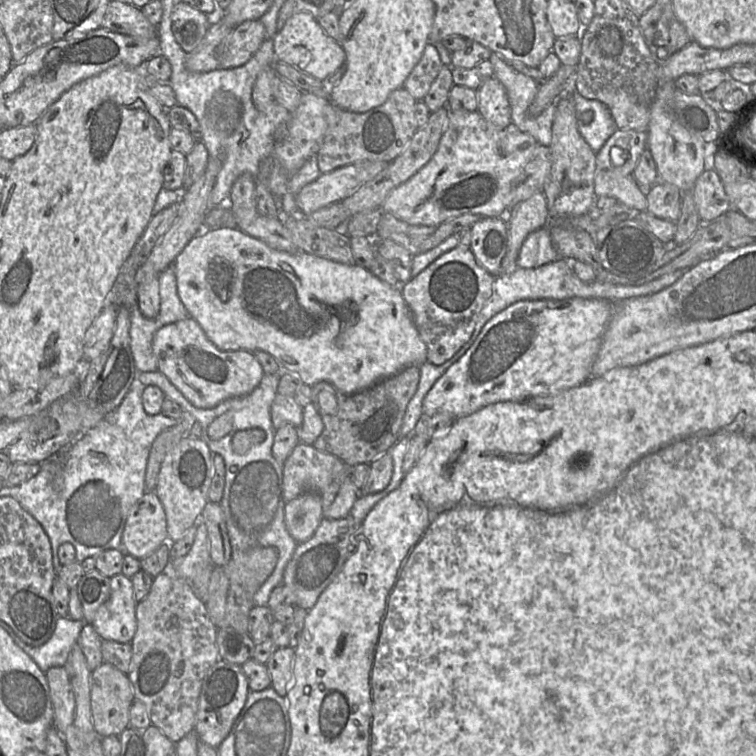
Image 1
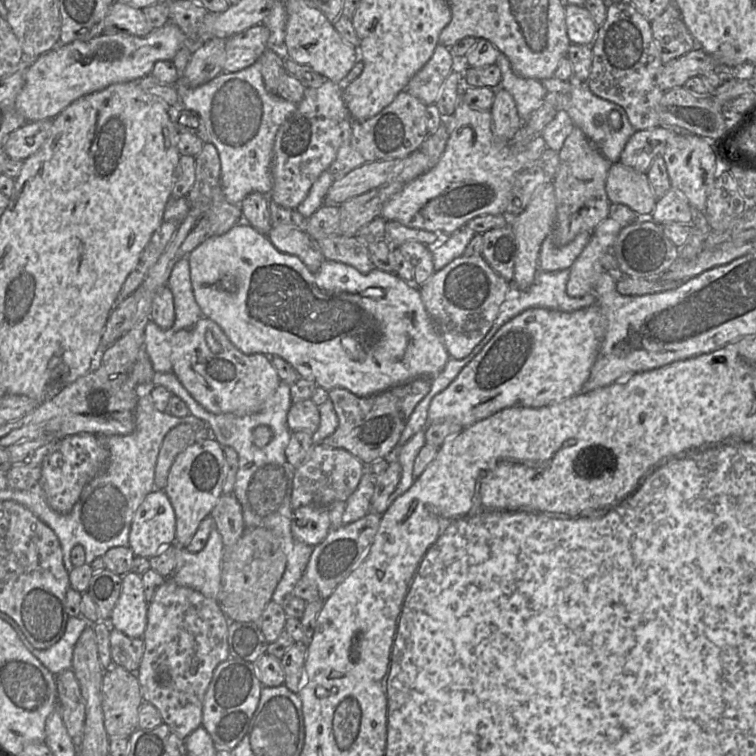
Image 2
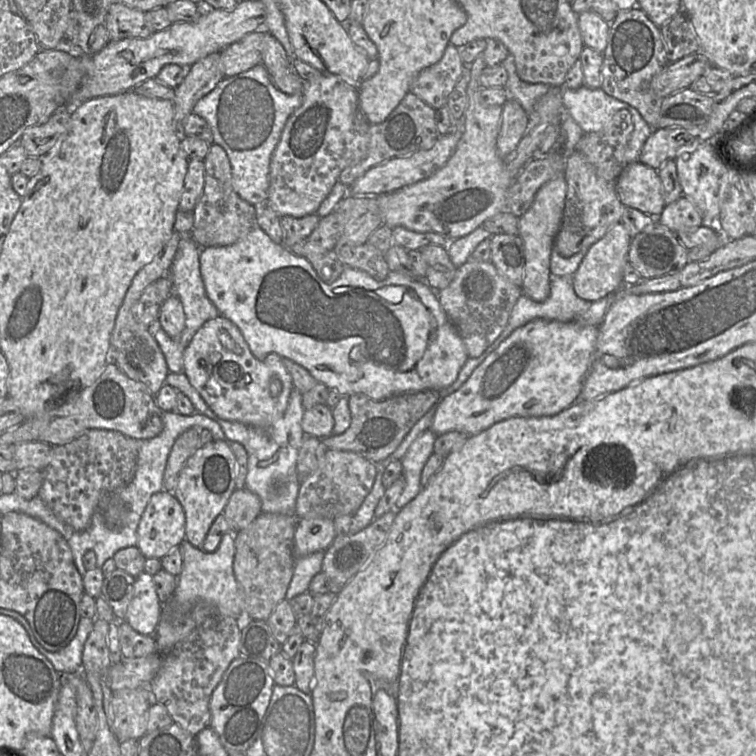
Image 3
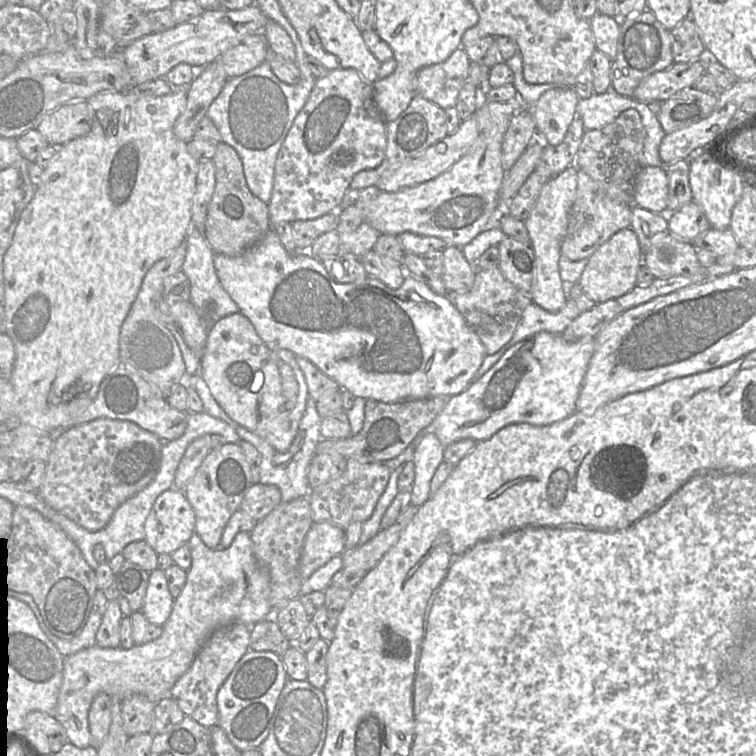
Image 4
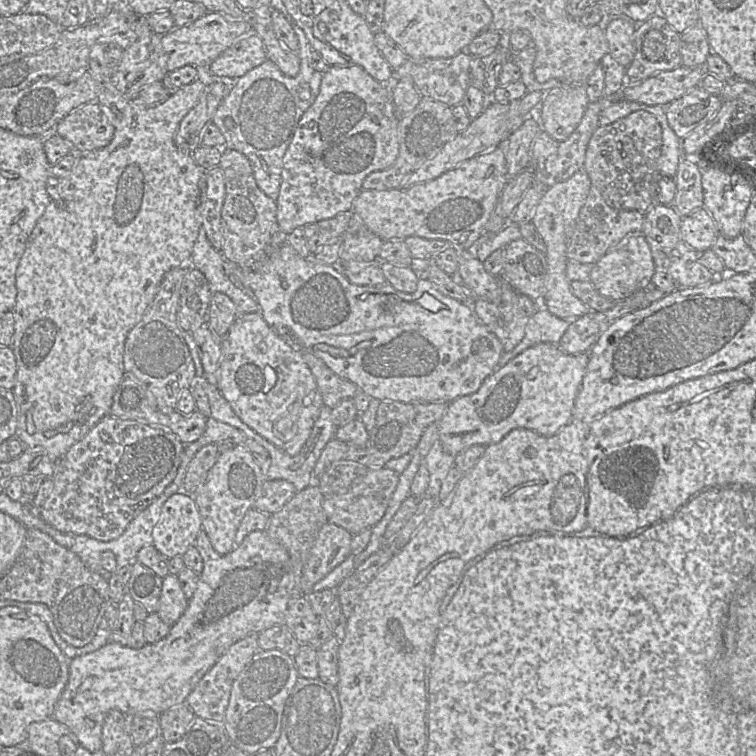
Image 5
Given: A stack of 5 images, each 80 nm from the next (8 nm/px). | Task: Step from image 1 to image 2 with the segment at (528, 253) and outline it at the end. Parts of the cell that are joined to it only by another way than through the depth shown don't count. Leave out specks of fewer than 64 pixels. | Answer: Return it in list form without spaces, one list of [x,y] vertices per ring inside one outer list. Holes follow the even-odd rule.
[[[555,225],[541,245],[538,260],[538,269],[541,271],[553,272],[569,269],[590,239],[589,233],[581,233],[569,244],[558,247],[553,240],[554,228]]]

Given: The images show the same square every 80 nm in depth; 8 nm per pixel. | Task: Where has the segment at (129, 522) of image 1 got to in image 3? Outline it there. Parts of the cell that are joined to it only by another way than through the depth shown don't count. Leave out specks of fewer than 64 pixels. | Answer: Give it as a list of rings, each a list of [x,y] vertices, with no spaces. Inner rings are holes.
[[[157,492],[150,498],[138,524],[136,547],[146,558],[161,559],[185,540],[185,512],[172,492]]]

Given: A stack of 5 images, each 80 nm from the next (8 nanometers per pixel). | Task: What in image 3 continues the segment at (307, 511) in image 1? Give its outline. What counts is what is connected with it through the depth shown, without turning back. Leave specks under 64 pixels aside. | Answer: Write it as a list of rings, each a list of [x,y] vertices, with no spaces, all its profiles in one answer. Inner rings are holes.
[[[299,519],[294,535],[296,557],[324,552],[337,536],[331,519]]]

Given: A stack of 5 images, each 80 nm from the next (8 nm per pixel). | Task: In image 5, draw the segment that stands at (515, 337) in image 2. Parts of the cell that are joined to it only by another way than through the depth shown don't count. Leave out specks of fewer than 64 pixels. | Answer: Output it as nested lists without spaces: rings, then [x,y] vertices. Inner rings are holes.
[[[539,343],[529,347],[501,365],[487,377],[477,392],[459,397],[449,403],[447,412],[439,421],[439,441],[444,449],[455,456],[473,445],[489,446],[500,442],[516,428],[531,429],[541,435],[551,436],[574,420],[576,397],[585,377],[590,353],[567,354],[559,344]]]

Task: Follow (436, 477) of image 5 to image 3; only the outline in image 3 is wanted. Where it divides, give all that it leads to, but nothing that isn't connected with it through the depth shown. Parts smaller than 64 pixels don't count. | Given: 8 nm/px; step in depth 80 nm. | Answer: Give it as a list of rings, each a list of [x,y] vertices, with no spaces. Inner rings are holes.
[[[432,431],[423,432],[413,441],[402,458],[405,485],[396,503],[398,509],[412,501],[422,490],[421,474],[427,460],[434,453],[435,438]]]

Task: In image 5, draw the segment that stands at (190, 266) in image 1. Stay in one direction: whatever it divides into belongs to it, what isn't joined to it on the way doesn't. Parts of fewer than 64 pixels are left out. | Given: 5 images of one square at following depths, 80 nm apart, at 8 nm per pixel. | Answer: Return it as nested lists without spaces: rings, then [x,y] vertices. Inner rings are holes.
[[[287,243],[270,253],[259,265],[251,269],[243,270],[243,287],[249,290],[257,299],[265,321],[274,328],[288,343],[296,350],[308,349],[319,357],[334,373],[354,383],[360,391],[374,399],[383,401],[399,402],[446,402],[473,394],[478,391],[484,380],[499,368],[501,356],[505,353],[503,345],[498,337],[477,318],[471,306],[464,304],[454,298],[440,293],[433,284],[425,278],[420,277],[417,289],[413,293],[406,293],[395,289],[389,283],[376,286],[362,286],[350,282],[338,269],[336,265],[327,265],[317,262],[314,256],[302,257]],[[423,294],[430,294],[445,304],[445,307],[437,312],[425,309],[419,302]]]

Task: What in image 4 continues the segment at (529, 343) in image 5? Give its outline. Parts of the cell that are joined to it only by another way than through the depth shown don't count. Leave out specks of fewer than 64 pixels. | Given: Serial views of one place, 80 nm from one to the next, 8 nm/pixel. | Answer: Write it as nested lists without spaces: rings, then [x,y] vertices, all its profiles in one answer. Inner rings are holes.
[[[567,299],[565,305],[556,312],[547,311],[531,302],[523,311],[507,348],[542,331],[562,335],[580,313],[579,306],[573,299]]]

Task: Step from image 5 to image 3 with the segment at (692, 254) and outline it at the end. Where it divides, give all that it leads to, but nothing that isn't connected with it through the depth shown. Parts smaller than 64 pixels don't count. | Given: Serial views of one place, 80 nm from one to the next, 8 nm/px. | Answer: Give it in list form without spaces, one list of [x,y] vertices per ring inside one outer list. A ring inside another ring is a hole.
[[[654,223],[631,237],[627,265],[638,273],[641,280],[672,273],[687,263],[688,249],[666,226]]]

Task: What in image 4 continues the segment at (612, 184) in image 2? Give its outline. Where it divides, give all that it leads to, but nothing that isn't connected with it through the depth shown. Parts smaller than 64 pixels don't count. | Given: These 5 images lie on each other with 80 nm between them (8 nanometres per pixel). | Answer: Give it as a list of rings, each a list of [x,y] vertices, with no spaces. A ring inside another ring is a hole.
[[[645,166],[633,181],[634,205],[654,213],[667,209],[668,177],[665,167]]]

